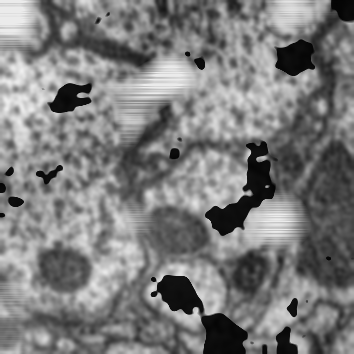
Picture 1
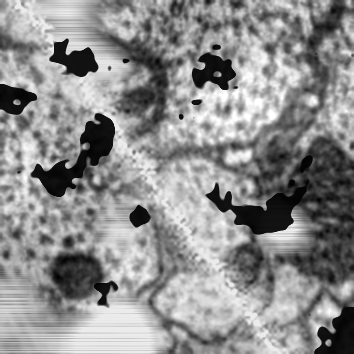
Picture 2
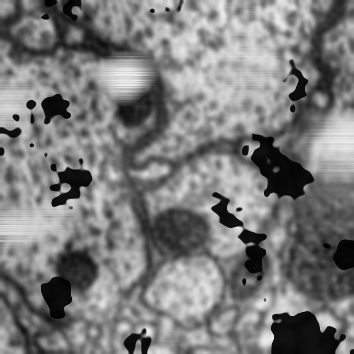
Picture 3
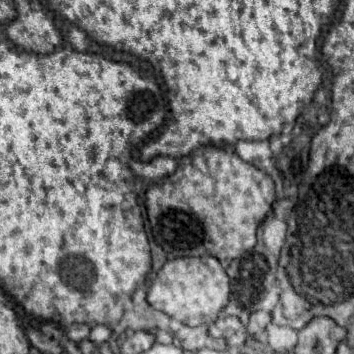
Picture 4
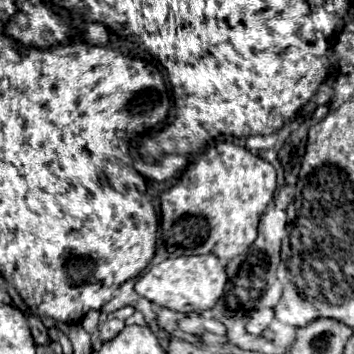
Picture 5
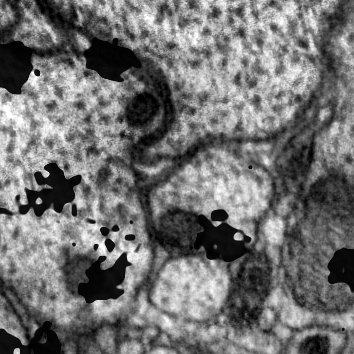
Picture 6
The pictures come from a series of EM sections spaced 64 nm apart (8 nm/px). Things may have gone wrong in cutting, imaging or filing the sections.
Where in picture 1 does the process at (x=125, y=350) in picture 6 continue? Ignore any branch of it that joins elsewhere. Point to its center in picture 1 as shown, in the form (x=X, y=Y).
(x=158, y=331)

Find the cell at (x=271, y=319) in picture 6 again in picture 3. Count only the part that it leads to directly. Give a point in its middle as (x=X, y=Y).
(x=248, y=321)

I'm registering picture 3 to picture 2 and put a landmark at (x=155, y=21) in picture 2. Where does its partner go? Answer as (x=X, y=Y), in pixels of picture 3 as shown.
(x=139, y=19)

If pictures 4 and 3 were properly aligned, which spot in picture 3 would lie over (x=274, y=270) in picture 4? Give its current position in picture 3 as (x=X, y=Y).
(x=273, y=270)

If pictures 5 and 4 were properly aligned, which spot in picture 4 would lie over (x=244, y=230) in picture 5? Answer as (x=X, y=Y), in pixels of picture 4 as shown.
(x=241, y=234)

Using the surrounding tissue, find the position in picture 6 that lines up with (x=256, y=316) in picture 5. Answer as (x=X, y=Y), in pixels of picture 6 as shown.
(x=259, y=316)

